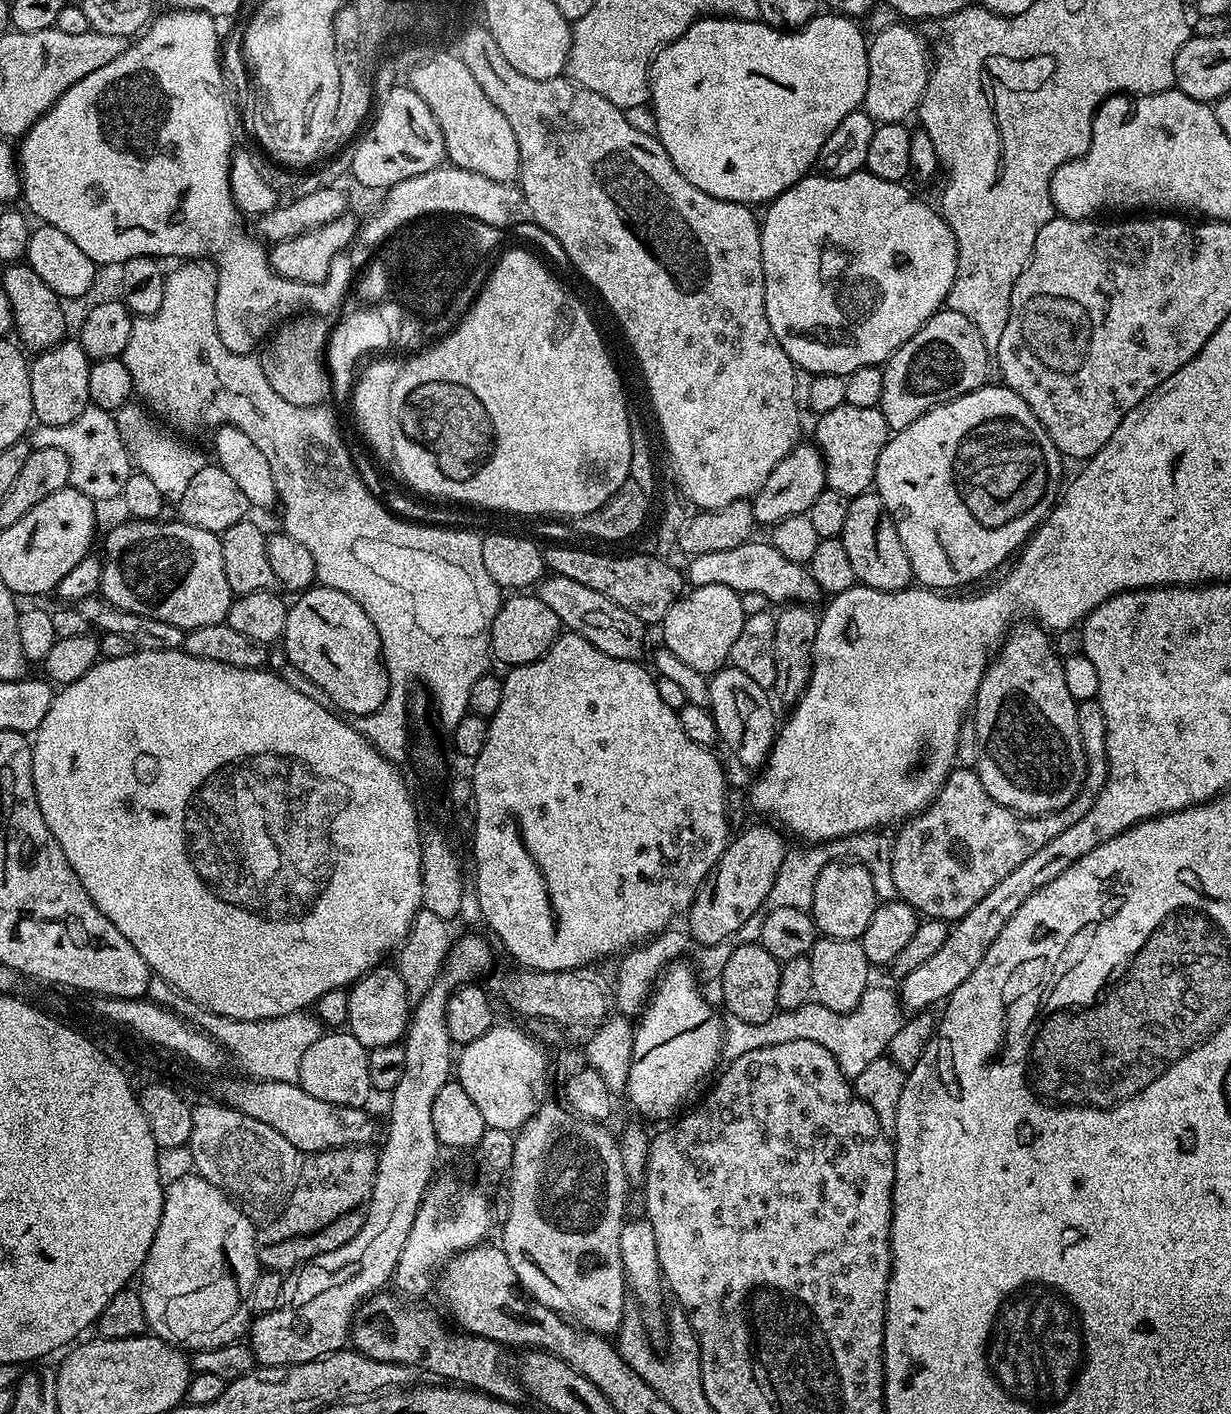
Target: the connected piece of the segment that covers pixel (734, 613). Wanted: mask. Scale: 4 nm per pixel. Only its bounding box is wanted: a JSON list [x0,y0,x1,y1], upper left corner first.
[663,586,744,674]

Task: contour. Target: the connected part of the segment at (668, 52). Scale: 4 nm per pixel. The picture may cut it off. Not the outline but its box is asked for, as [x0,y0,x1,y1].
[650,14,868,206]

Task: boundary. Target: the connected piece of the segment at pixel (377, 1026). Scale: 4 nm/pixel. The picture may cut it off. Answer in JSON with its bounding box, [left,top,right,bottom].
[347,966,410,1048]

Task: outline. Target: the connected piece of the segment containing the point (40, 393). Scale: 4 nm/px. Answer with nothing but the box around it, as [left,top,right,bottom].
[30,338,92,426]

